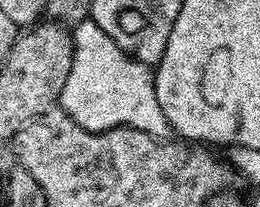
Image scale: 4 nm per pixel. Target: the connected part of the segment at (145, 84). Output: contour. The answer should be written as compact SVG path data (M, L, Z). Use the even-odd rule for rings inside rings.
M90 18L75 25L71 33L74 58L58 101L65 114L91 132L133 128L157 138L167 137L170 132L168 119L162 114L162 106L158 106L153 69L126 55L114 38Z

